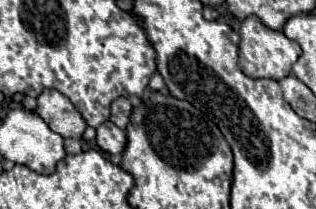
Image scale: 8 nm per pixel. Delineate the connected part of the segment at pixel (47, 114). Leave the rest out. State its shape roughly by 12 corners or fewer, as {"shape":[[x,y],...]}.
{"shape":[[56,89],[37,98],[36,112],[52,131],[80,139],[86,123]]}

